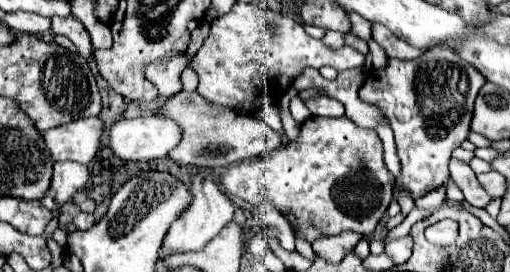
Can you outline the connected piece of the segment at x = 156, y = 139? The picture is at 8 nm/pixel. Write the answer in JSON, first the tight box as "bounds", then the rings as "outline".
{"bounds":[109,114,181,162],"outline":[[[145,114],[133,120],[119,120],[117,124],[111,126],[109,130],[109,148],[113,154],[125,162],[141,162],[141,160],[157,160],[167,156],[167,152],[177,146],[181,140],[181,130],[175,122],[155,116],[155,114]]]}

